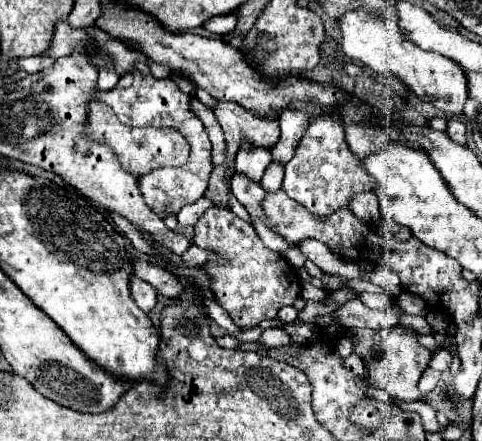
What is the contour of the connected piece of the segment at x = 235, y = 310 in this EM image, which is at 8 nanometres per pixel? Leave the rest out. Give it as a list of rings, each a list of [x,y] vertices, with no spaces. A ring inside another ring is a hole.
[[[208,209],[194,225],[192,241],[210,251],[204,269],[210,277],[214,299],[226,309],[236,327],[252,329],[262,319],[274,319],[280,307],[292,305],[300,296],[301,281],[294,267],[284,261],[282,255],[270,251],[260,241],[254,227],[236,217],[230,209]]]

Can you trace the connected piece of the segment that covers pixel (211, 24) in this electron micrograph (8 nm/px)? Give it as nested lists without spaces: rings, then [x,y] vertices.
[[[220,15],[220,17],[212,17],[204,23],[204,29],[214,33],[214,35],[228,35],[230,31],[234,31],[236,27],[236,15]]]

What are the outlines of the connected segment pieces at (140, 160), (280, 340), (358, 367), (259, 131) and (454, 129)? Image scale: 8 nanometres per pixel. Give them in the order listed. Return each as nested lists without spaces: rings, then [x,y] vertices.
[[[96,99],[90,101],[90,117],[88,117],[88,125],[86,125],[86,135],[92,137],[94,141],[100,143],[108,143],[114,153],[118,155],[122,167],[132,173],[134,177],[148,173],[156,167],[162,165],[184,165],[184,161],[188,161],[188,153],[190,153],[190,145],[186,143],[186,139],[170,127],[126,127],[118,121],[118,117],[112,113],[112,109],[108,109],[106,105],[98,105]]]
[[[272,327],[272,329],[266,329],[262,335],[260,335],[260,339],[258,339],[258,343],[262,345],[262,347],[280,347],[280,345],[288,345],[292,339],[282,331],[282,329],[278,329],[278,327]]]
[[[352,353],[350,357],[346,357],[344,365],[346,365],[346,369],[350,369],[356,375],[366,375],[366,365],[358,353]]]
[[[216,103],[214,115],[224,129],[228,163],[236,157],[242,139],[246,139],[258,147],[270,149],[276,145],[276,141],[280,137],[276,119],[256,117],[252,111],[242,109],[238,103]]]
[[[450,119],[448,121],[448,127],[446,127],[446,135],[454,141],[454,143],[460,143],[464,145],[466,143],[466,125],[458,119]]]

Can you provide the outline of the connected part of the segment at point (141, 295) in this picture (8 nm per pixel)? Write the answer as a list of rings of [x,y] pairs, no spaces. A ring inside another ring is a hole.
[[[136,275],[130,277],[130,293],[132,293],[132,299],[136,301],[136,305],[142,309],[142,311],[152,311],[154,305],[156,305],[156,291],[150,283],[138,279]]]

